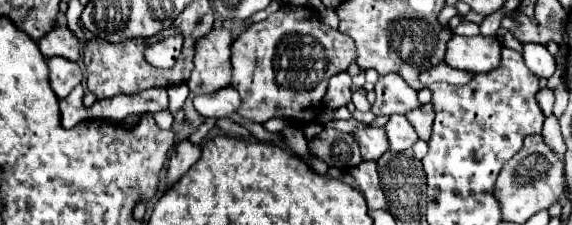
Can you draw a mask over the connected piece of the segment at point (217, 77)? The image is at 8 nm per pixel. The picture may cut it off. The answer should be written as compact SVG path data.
M215 28L197 42L195 70L187 80L193 94L213 94L231 84L231 34Z

